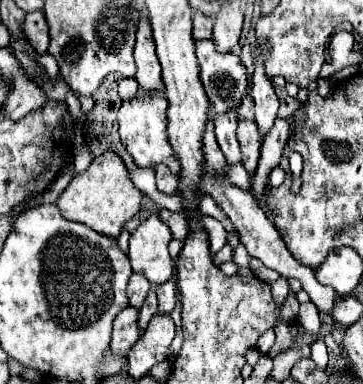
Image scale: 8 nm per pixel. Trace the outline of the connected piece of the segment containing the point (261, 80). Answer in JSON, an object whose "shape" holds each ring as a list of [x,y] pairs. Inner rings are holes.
{"shape":[[[254,46],[254,58],[256,58],[256,70],[254,70],[254,76],[252,76],[250,96],[256,102],[256,124],[258,124],[258,130],[262,134],[266,134],[274,126],[274,120],[276,120],[276,114],[278,114],[278,96],[274,92],[274,86],[272,86],[270,78],[264,72],[258,46]]]}

